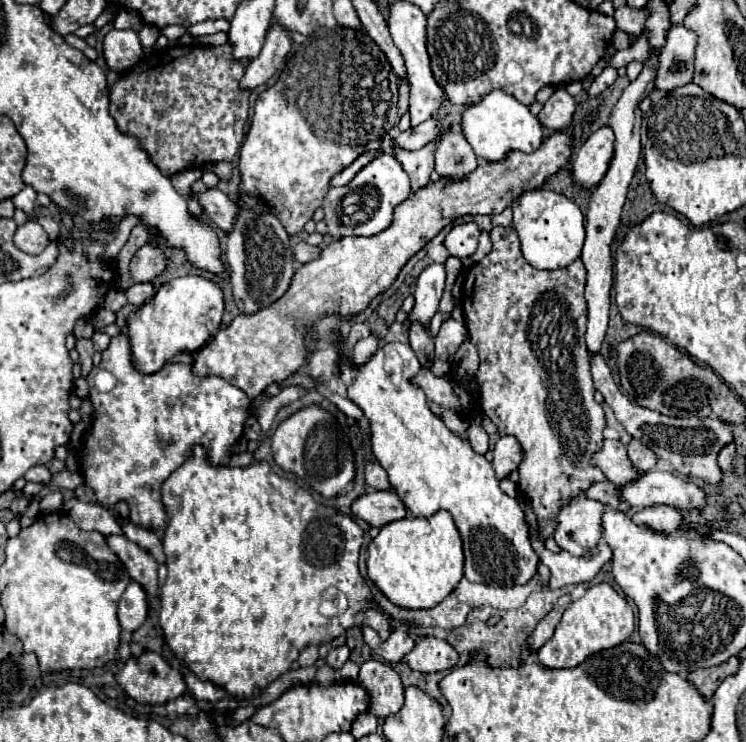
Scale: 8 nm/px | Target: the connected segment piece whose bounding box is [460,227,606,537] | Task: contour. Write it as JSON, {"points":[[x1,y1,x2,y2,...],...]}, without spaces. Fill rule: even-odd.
{"points":[[492,227,490,231,492,251,478,261,462,281,460,305,466,319,466,329,474,345,478,347,480,367,478,385,482,397,482,409,496,423,500,435,514,435,522,449,524,461,520,473,520,495,530,499,542,537,552,537,554,517,568,497,580,497,592,483,600,483,606,477,600,469,590,467,590,455,602,447,603,430,606,427,604,411,594,401,594,385,590,375,590,353,584,343,586,333,586,269,582,259,576,259,568,267,556,271,544,271,530,267,522,259,518,235,512,227]]}

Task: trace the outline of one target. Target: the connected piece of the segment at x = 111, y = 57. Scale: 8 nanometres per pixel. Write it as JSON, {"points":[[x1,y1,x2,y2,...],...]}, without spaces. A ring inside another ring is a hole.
{"points":[[112,29,104,37,104,59,110,69,114,71,130,69,134,67,134,63,138,63,140,57,142,57,142,43,138,31]]}

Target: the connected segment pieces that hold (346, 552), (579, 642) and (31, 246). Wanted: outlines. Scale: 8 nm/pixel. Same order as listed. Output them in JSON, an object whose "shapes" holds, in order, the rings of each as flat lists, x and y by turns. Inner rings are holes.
{"shapes":[[[194,445,192,453,186,457,186,461,164,481,162,503,168,513,168,525,166,525,164,539,162,539,168,577,160,589,160,615,158,617,160,617,160,625,162,625,168,647,180,659,184,659,184,663,190,667,190,671,196,677,200,677,204,681,212,681,218,687,224,687,230,695,252,697,258,689,268,687,274,679,284,675,292,667,292,663,298,659,300,651,304,651,308,645,318,647,322,643,330,643,332,639,344,635,344,631,348,631,352,627,372,627,374,631,378,631,378,635,382,635,382,639,386,639,386,635,390,635,390,631,394,631,392,615,382,611,376,605,370,587,358,573,358,551,360,551,362,537,364,537,362,527,352,517,318,503,310,495,310,491,304,491,296,481,274,473,266,461,258,461,248,467,212,465,206,449,202,445]],[[600,583,590,587,584,597,570,603,570,607,564,611,560,623,556,625,556,631,546,645,542,645,536,653,536,659,546,669,570,669,580,665,586,657,616,647,624,643,634,631,634,611,626,603,624,597,620,597,608,583]],[[26,221,14,233,14,245,30,255,38,255,48,247,48,235,36,221]]]}

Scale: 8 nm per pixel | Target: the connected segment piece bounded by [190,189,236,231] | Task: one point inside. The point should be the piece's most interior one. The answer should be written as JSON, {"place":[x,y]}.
{"place":[218,207]}

